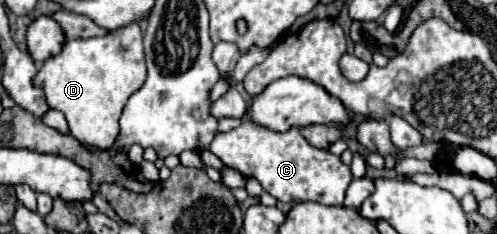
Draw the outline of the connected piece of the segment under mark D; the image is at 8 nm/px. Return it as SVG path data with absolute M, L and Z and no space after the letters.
M137 24L113 30L101 38L67 40L61 54L49 58L35 76L35 86L41 86L47 104L65 114L71 134L79 142L89 142L101 150L115 144L119 134L119 118L127 98L143 86L145 54L143 38Z

